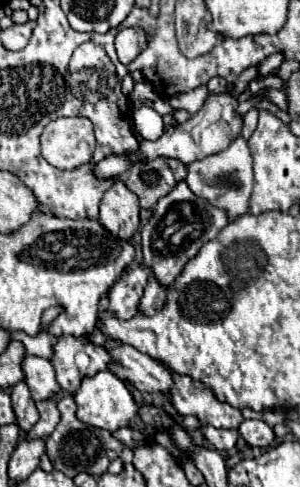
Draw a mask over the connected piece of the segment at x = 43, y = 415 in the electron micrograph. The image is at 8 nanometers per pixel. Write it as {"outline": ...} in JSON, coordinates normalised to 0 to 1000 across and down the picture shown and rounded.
{"outline":[[[180,819],[127,823],[120,836],[127,836],[127,848],[133,848],[133,864],[107,877],[107,885],[87,897],[140,897],[140,901],[153,901],[167,893],[167,885],[180,885],[180,877],[193,873],[200,844],[193,844]]]}

